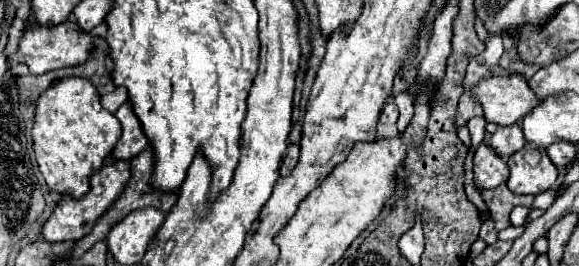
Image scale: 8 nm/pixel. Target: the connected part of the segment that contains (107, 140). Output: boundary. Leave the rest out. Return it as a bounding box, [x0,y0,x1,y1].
[33,78,121,196]

